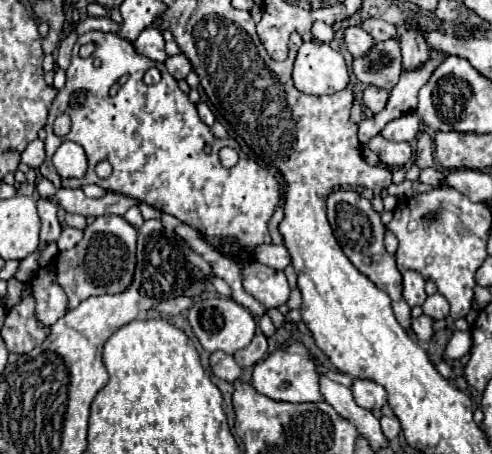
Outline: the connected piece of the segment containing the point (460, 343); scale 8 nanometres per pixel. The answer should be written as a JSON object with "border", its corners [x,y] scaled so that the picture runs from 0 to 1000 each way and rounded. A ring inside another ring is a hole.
{"border":[[[931,729],[911,751],[911,764],[907,764],[902,782],[907,782],[907,791],[935,791],[939,782],[947,782],[955,773],[955,764],[959,764],[955,729]]]}

